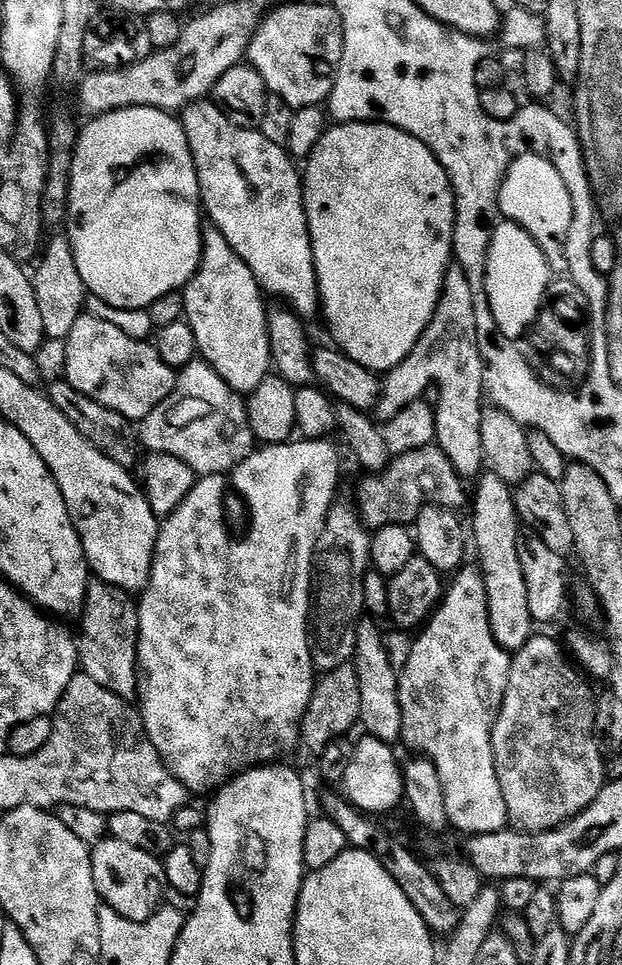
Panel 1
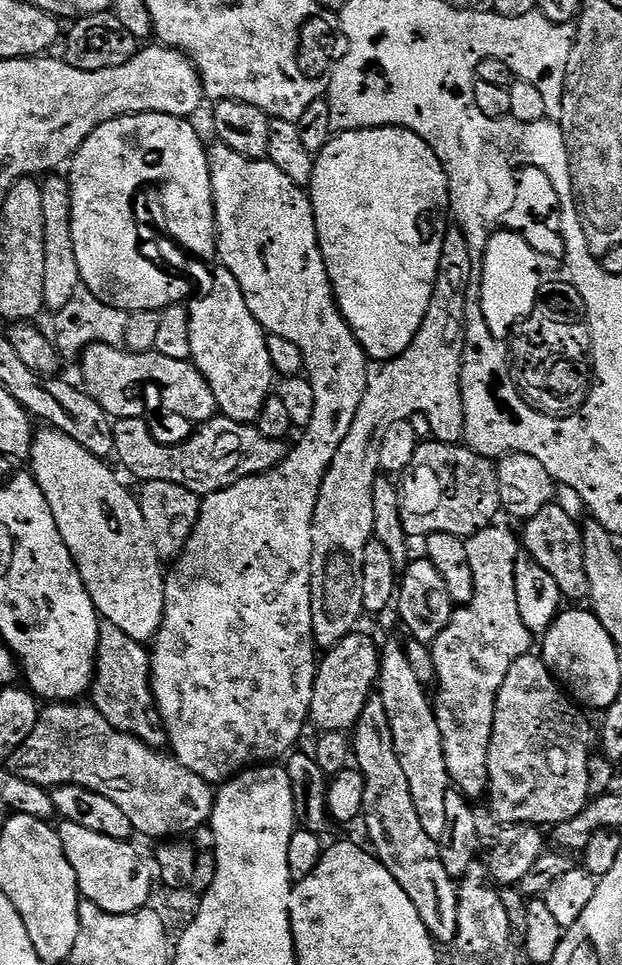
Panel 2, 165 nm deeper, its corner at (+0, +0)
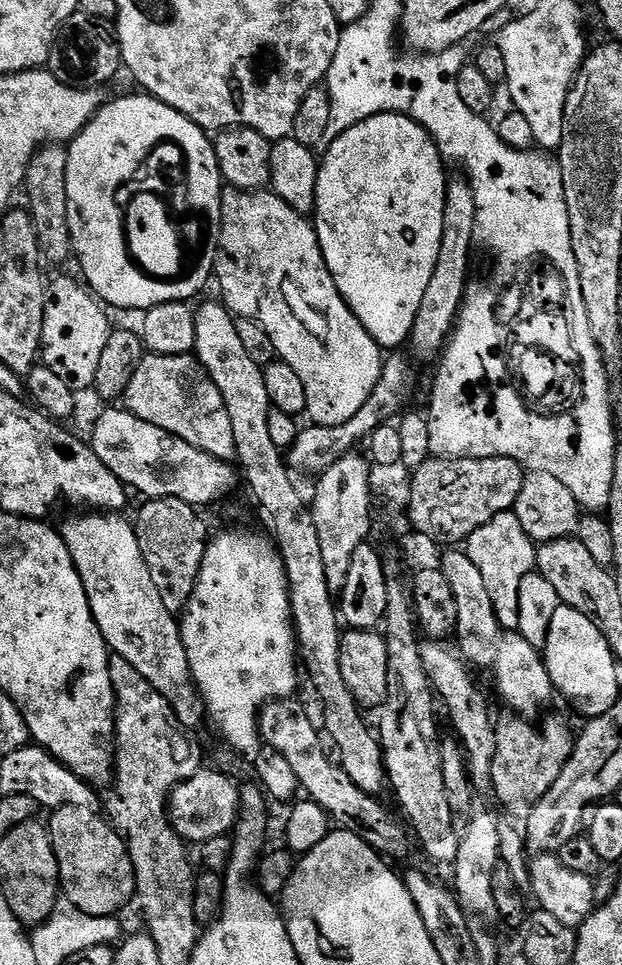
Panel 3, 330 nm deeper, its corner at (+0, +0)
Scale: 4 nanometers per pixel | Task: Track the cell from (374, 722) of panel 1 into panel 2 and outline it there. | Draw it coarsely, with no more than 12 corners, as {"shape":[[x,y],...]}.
{"shape":[[386,706],[351,751],[362,823],[433,941],[455,944],[458,884],[422,830]]}

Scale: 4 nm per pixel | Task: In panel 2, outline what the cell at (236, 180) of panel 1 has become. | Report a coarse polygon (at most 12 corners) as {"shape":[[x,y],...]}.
{"shape":[[208,148],[216,254],[314,418],[201,499],[150,648],[207,784],[309,723],[312,519],[370,361],[311,195]]}

